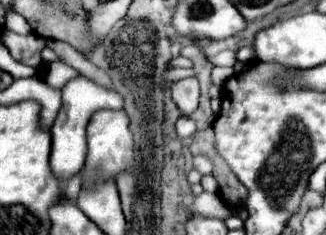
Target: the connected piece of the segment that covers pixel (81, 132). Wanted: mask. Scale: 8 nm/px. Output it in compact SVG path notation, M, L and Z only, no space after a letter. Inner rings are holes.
M76 77L72 81L68 81L62 89L62 107L58 111L56 123L52 127L52 151L50 151L50 167L52 173L56 175L58 181L68 183L68 179L72 179L84 165L86 159L86 125L88 119L94 111L102 109L102 107L110 107L110 109L122 109L124 107L124 99L114 93L114 91L106 91L100 85L96 85L94 81L90 81L88 77Z

